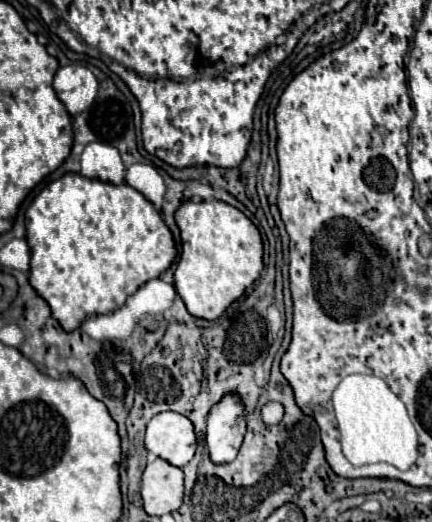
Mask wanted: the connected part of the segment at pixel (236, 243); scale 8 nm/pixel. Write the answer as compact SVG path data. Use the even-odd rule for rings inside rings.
M220 200L184 202L176 212L176 224L180 228L182 252L180 252L180 260L176 264L176 270L174 270L174 286L192 316L204 318L204 320L216 320L260 276L260 272L264 268L264 264L262 264L262 256L264 256L262 236L244 212L240 212L238 208L234 208L226 202L220 202Z

